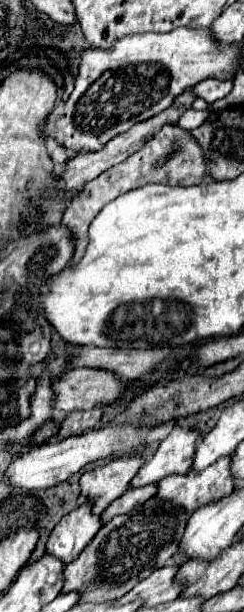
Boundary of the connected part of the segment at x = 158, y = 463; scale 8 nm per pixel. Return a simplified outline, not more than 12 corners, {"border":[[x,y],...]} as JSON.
{"border":[[175,424],[129,488],[157,484],[191,466],[195,430]]}

